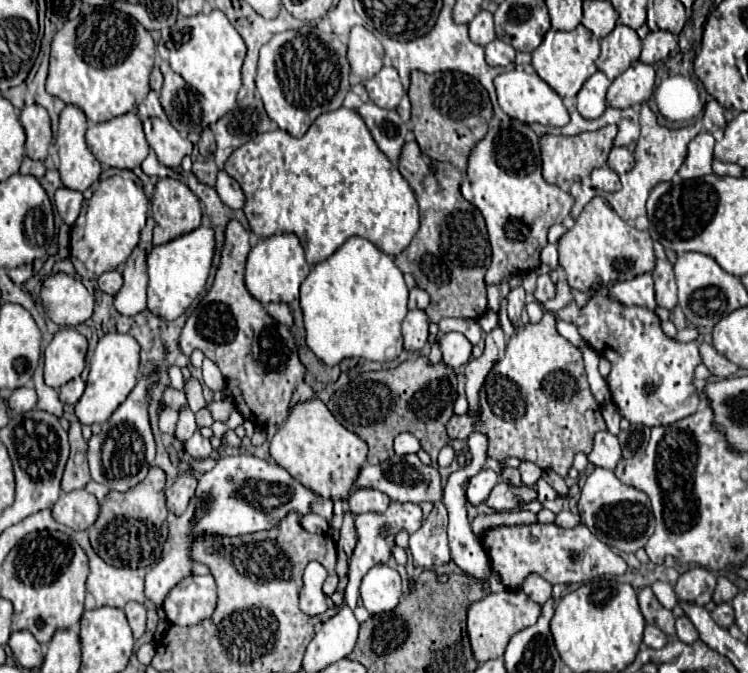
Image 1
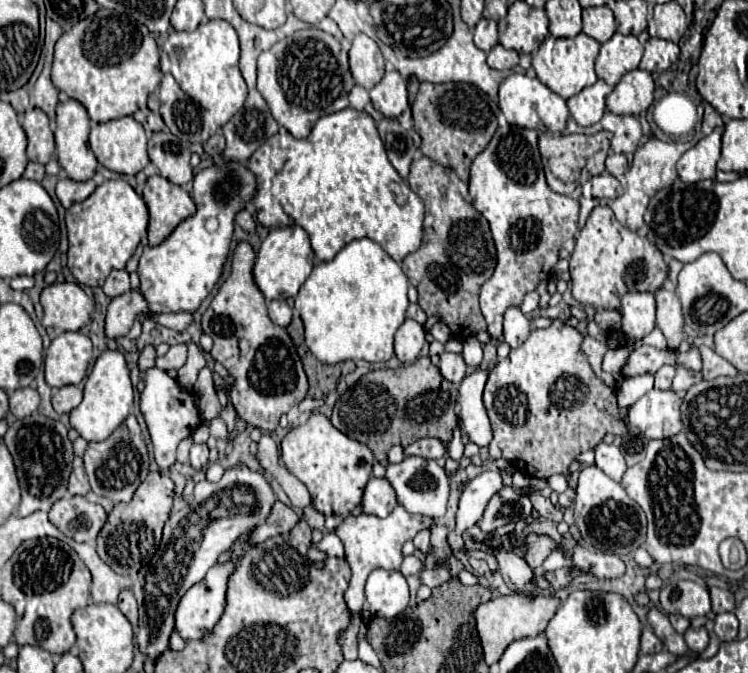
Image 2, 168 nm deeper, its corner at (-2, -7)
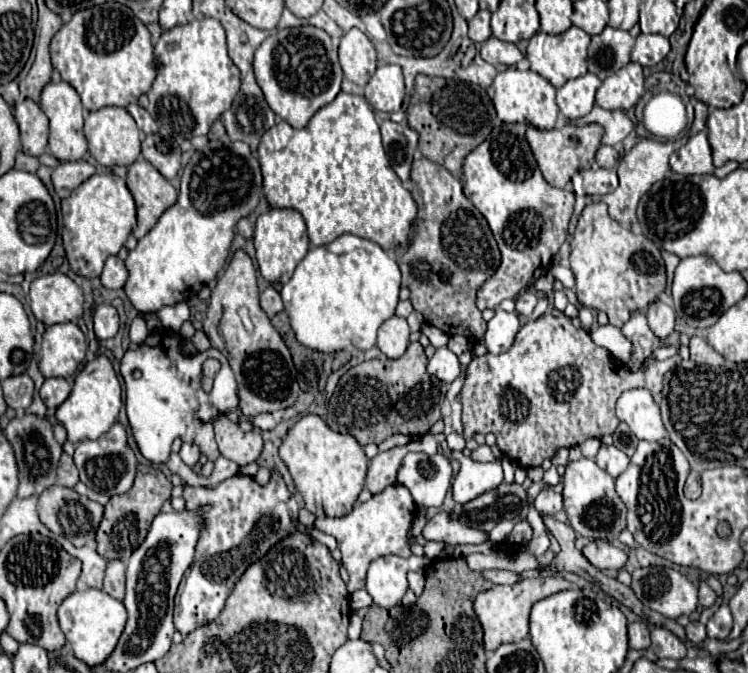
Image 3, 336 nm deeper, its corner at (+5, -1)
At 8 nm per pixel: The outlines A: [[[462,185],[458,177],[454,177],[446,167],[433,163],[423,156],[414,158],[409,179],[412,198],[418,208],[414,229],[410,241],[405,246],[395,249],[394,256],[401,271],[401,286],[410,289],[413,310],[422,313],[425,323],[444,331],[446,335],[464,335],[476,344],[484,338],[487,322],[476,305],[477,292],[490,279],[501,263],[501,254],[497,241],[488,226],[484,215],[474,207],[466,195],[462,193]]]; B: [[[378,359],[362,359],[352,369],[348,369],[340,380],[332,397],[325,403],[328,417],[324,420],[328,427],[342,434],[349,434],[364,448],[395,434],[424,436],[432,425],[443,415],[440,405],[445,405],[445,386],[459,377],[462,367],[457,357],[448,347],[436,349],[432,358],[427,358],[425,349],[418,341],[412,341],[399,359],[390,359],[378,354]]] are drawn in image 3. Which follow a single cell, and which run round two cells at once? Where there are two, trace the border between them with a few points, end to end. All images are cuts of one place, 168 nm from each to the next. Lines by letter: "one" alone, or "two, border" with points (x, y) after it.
A: one
B: two, border (429, 358), (426, 363), (426, 371), (445, 385)

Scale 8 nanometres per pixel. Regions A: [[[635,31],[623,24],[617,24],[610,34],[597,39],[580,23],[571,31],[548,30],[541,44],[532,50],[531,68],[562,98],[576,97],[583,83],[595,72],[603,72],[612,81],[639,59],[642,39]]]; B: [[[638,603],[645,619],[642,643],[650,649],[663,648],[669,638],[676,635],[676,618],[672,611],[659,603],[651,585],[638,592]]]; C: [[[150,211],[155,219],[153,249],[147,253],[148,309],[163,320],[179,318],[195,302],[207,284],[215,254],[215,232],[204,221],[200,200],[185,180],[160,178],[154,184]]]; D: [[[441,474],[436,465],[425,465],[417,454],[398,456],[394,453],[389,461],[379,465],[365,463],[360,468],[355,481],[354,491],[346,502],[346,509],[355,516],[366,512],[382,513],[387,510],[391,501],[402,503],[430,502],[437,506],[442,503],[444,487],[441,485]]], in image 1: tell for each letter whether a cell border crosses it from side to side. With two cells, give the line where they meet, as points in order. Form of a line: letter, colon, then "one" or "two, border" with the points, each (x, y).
A: two, border (600, 39), (598, 56), (594, 61), (595, 67), (598, 70)
B: two, border (646, 625), (656, 625), (669, 637)
C: two, border (203, 220), (193, 229), (181, 233), (164, 243), (153, 245)
D: two, border (354, 489), (366, 486), (375, 487), (391, 500)

